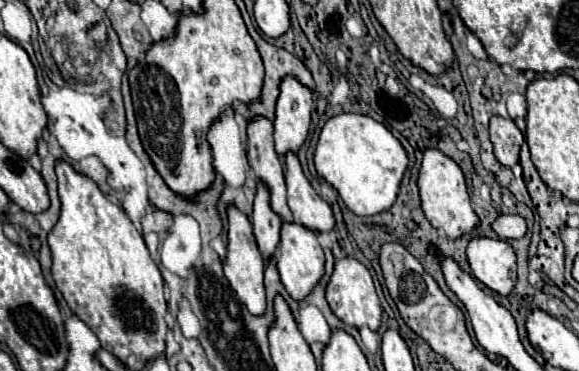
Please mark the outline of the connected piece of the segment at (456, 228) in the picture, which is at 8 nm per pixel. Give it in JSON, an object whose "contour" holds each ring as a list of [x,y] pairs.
{"contour":[[[427,149],[423,153],[423,165],[419,171],[419,191],[425,217],[435,229],[441,229],[447,235],[447,239],[459,239],[461,235],[467,235],[481,225],[477,213],[471,207],[461,167],[437,149]]]}

